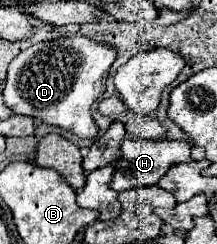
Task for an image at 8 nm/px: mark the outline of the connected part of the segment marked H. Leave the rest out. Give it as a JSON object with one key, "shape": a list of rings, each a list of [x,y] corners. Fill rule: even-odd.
{"shape":[[[123,139],[121,143],[121,157],[113,163],[115,175],[109,183],[111,189],[115,191],[125,191],[133,187],[145,187],[145,185],[155,185],[173,165],[187,163],[191,161],[191,145],[185,141],[169,141],[169,139]]]}

